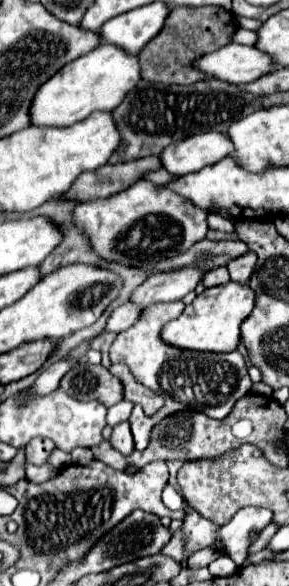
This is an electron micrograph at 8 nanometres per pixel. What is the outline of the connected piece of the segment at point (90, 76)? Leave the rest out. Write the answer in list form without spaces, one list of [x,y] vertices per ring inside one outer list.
[[[99,44],[95,50],[69,62],[57,76],[41,86],[37,100],[33,100],[33,112],[29,112],[33,116],[31,122],[37,126],[71,126],[87,118],[93,110],[113,110],[139,80],[139,56],[131,56],[115,44]]]

